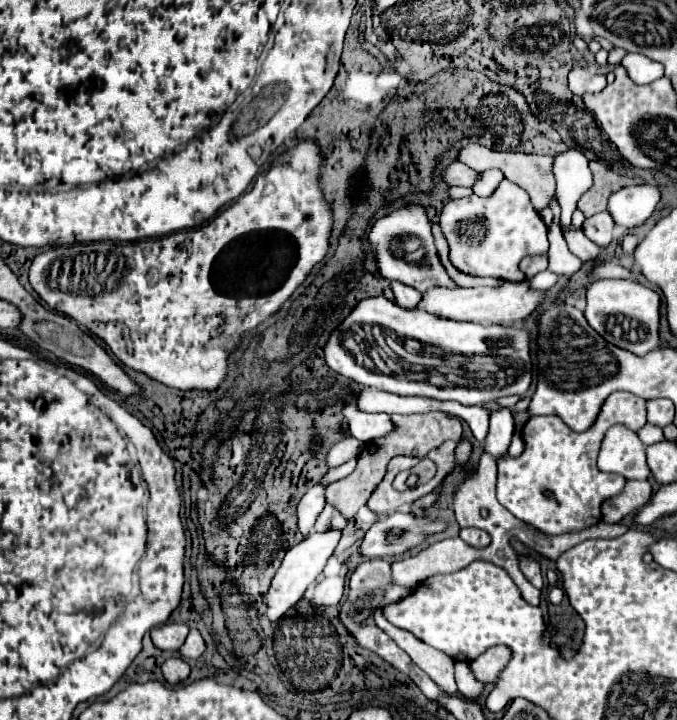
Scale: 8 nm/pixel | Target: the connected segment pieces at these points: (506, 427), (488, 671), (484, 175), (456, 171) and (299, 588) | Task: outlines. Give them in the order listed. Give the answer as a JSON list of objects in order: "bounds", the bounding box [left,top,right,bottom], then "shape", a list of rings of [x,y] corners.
[{"bounds":[485,410,513,460],"shape":[[[495,410],[489,422],[489,434],[485,438],[485,452],[495,460],[501,460],[511,444],[513,436],[513,416],[509,410]]]},{"bounds":[471,646,509,682],"shape":[[[497,646],[497,648],[489,648],[477,660],[473,660],[471,668],[473,668],[473,674],[483,682],[493,682],[495,674],[501,672],[507,660],[509,660],[509,650],[505,646]]]},{"bounds":[472,169,504,197],"shape":[[[491,169],[480,173],[478,182],[472,187],[474,193],[481,197],[490,196],[495,188],[504,179],[503,173],[498,169]]]},{"bounds":[441,160,477,186],"shape":[[[459,160],[451,162],[443,172],[441,172],[441,180],[449,186],[471,186],[477,178],[477,172],[473,172],[469,166],[461,164]]]},{"bounds":[267,530,341,622],"shape":[[[329,530],[323,534],[311,532],[303,542],[299,542],[297,546],[293,546],[287,552],[287,556],[285,556],[281,568],[277,570],[277,574],[269,586],[269,592],[267,592],[267,618],[271,622],[277,622],[283,616],[287,616],[287,612],[291,608],[295,608],[295,604],[303,598],[303,592],[309,588],[309,584],[313,584],[315,578],[323,572],[323,566],[329,560],[329,556],[333,554],[333,550],[339,542],[339,536],[341,536],[341,532],[337,532],[337,530]]]}]

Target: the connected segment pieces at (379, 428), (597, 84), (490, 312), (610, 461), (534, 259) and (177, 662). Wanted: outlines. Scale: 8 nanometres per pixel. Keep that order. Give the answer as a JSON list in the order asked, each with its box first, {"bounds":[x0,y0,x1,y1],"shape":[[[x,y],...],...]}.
[{"bounds":[343,402,393,442],"shape":[[[346,402],[343,412],[349,422],[351,435],[361,442],[381,438],[393,430],[393,422],[388,414],[361,412],[354,402]]]},{"bounds":[569,68,607,96],"shape":[[[573,68],[569,72],[569,90],[575,96],[585,96],[585,94],[597,94],[607,86],[605,76],[599,76],[591,70],[585,68]]]},{"bounds":[417,282,545,322],"shape":[[[505,282],[501,288],[429,288],[423,292],[421,302],[417,308],[427,310],[429,314],[443,316],[447,320],[457,322],[511,322],[511,320],[525,320],[529,314],[539,310],[545,292],[535,292],[527,288],[527,282]]]},{"bounds":[599,426,651,480],"shape":[[[613,426],[607,432],[599,452],[599,468],[621,474],[627,480],[647,480],[651,474],[645,464],[645,444],[625,426]]]},{"bounds":[525,256,547,278],"shape":[[[525,256],[525,276],[531,278],[547,268],[547,256]]]},{"bounds":[161,658,189,686],"shape":[[[167,658],[161,664],[161,670],[169,686],[177,686],[189,678],[189,664],[181,658]]]}]

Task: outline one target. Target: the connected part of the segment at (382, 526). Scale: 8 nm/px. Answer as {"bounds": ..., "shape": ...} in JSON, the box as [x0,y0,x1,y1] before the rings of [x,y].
{"bounds":[361,512,445,558],"shape":[[[395,512],[389,518],[377,520],[365,532],[361,554],[367,558],[385,558],[385,556],[401,554],[417,546],[427,534],[441,532],[443,528],[445,528],[445,522],[441,520]]]}

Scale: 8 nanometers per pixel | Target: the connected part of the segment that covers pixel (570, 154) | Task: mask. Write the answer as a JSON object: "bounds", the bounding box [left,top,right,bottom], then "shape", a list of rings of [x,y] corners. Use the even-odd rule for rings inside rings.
{"bounds":[553,150,591,224],"shape":[[[565,150],[553,156],[553,176],[557,182],[555,196],[561,206],[561,224],[571,224],[577,200],[591,188],[591,170],[587,158],[579,150]]]}

